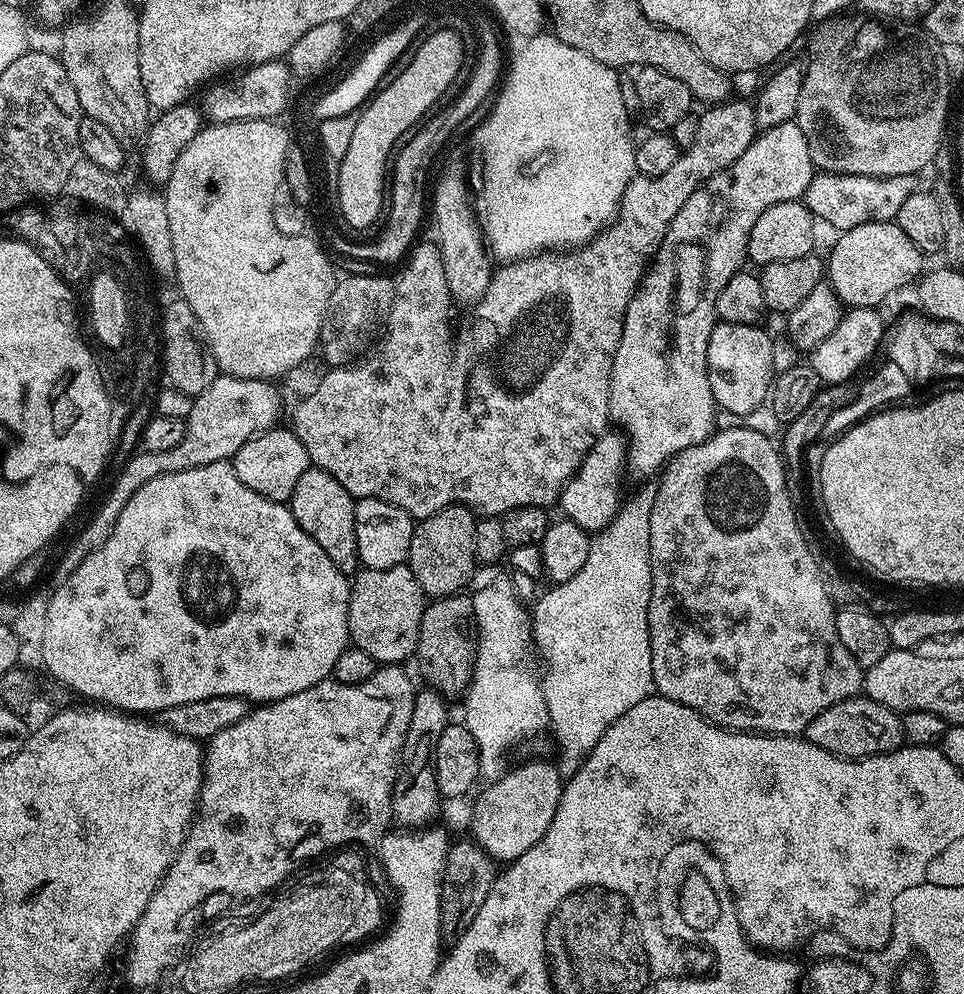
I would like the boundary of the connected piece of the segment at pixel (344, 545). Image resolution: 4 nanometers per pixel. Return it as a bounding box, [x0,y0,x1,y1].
[290,466,361,574]

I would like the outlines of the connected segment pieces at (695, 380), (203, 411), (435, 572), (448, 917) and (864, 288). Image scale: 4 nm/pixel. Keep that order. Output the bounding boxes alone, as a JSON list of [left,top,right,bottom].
[[608,120,813,478],[63,375,281,564],[406,504,478,597],[440,838,498,946],[826,220,922,309]]

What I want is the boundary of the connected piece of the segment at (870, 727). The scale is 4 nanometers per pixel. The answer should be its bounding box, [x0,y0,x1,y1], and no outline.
[802,694,905,758]

